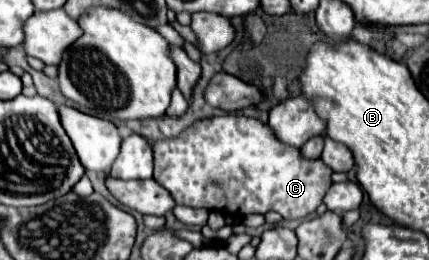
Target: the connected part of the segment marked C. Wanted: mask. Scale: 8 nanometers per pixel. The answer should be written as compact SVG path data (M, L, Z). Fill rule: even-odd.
M226 114L204 118L194 122L176 138L154 142L154 180L170 192L176 204L216 210L236 218L252 212L266 214L270 210L278 212L284 220L306 218L322 204L324 194L332 186L330 176L332 170L322 160L304 158L298 148L282 144L268 124L262 124L260 120L248 116Z

